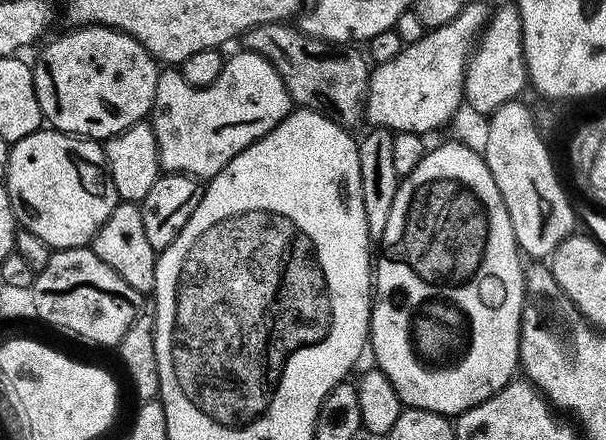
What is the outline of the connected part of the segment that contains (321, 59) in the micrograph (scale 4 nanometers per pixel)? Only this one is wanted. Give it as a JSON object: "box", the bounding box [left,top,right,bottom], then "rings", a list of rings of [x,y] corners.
{"box":[243,22,370,128],"rings":[[[267,22],[243,35],[243,45],[253,54],[261,54],[276,71],[288,89],[293,103],[305,110],[317,110],[340,126],[353,128],[365,117],[364,100],[368,92],[370,62],[359,49],[348,48],[345,54],[331,54],[329,43],[309,38],[303,30],[284,22]]]}

